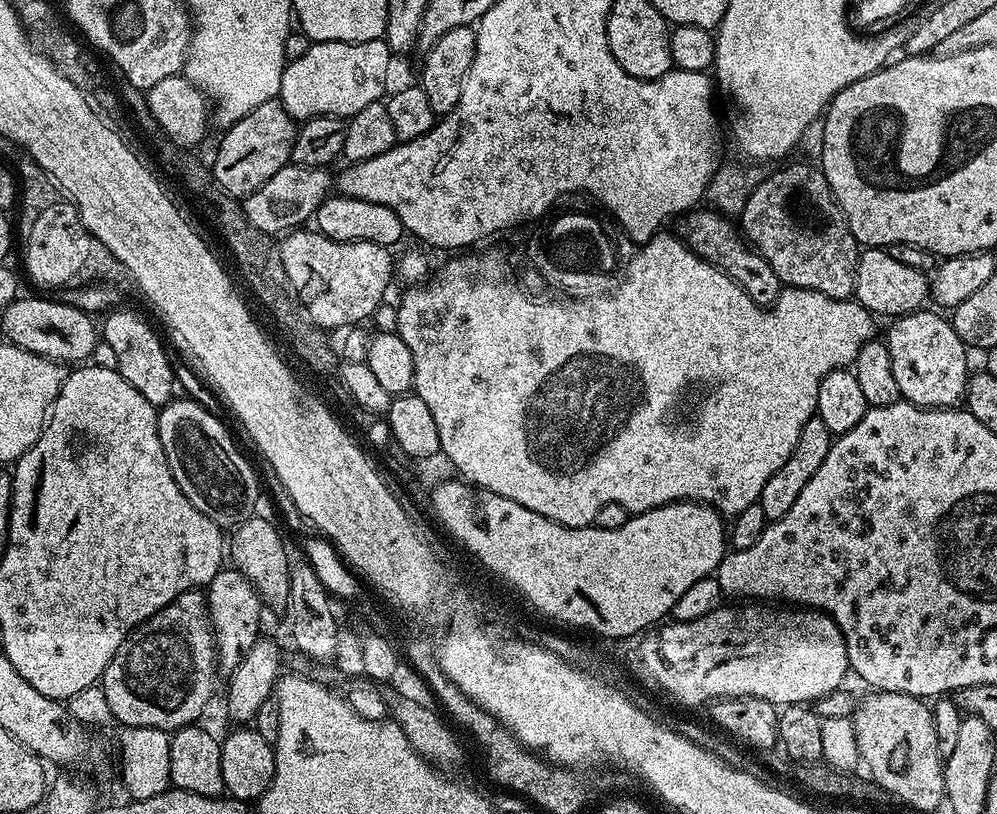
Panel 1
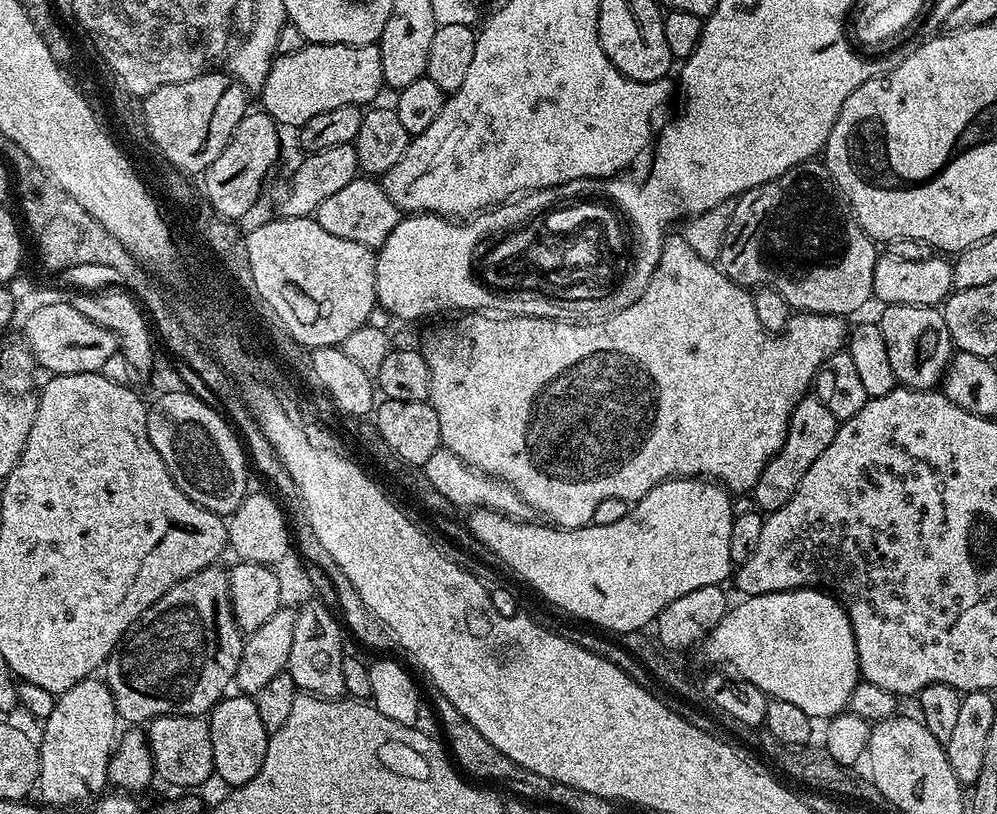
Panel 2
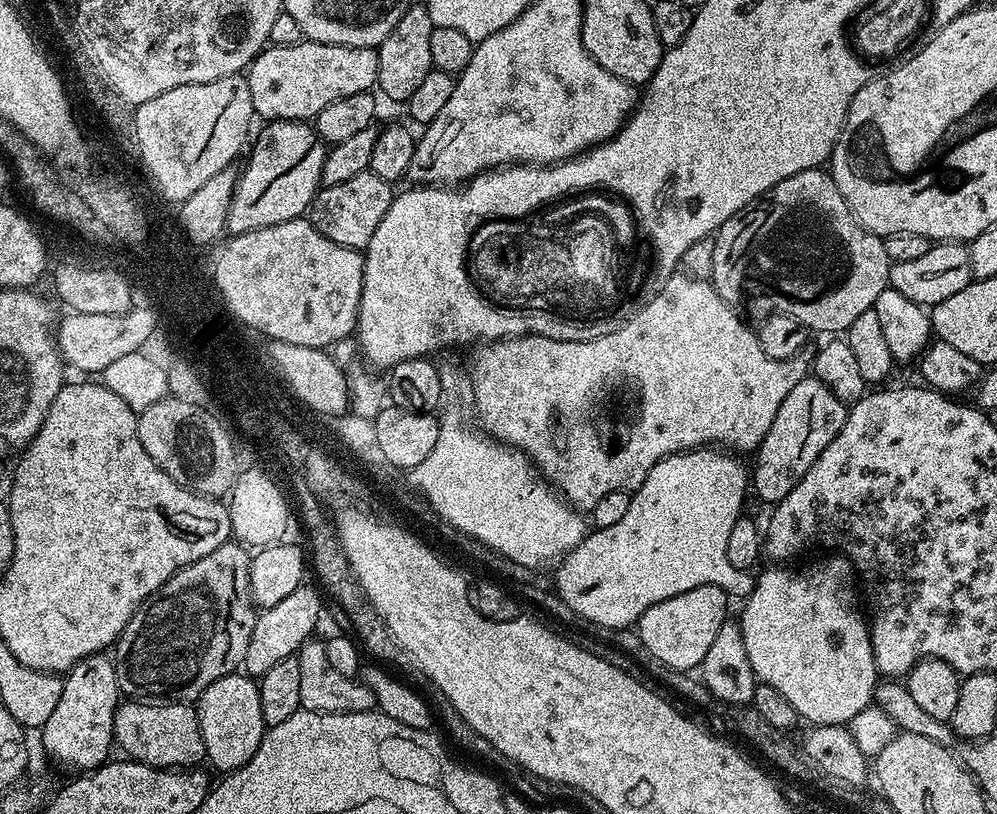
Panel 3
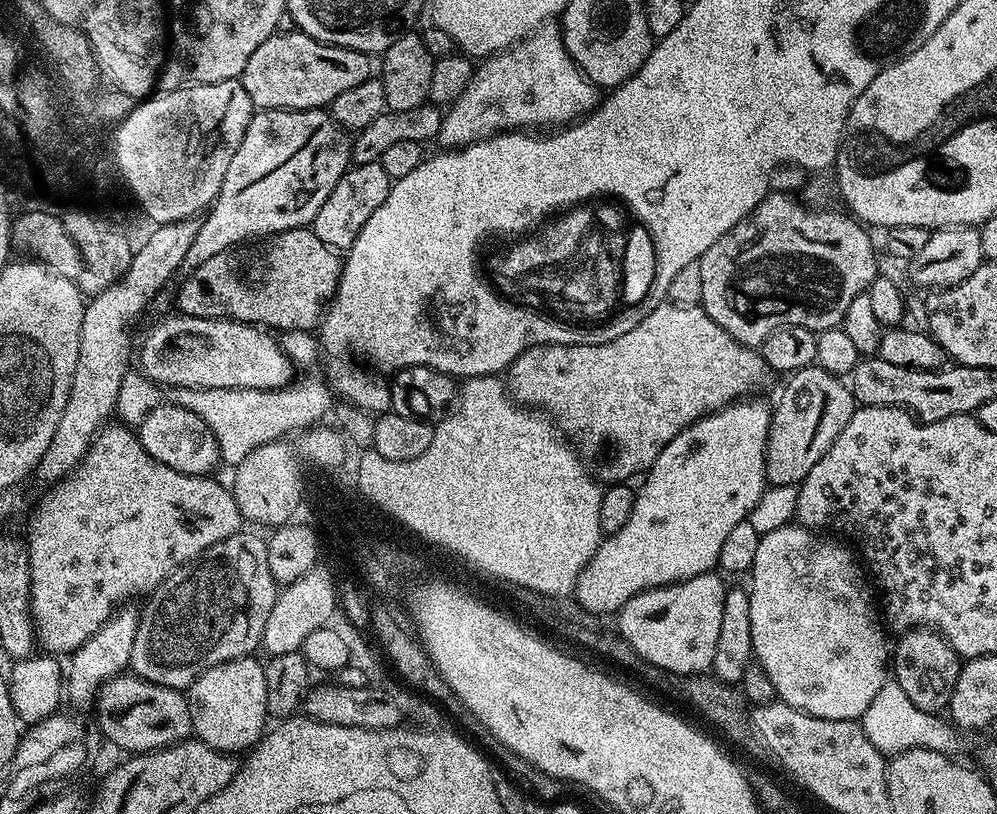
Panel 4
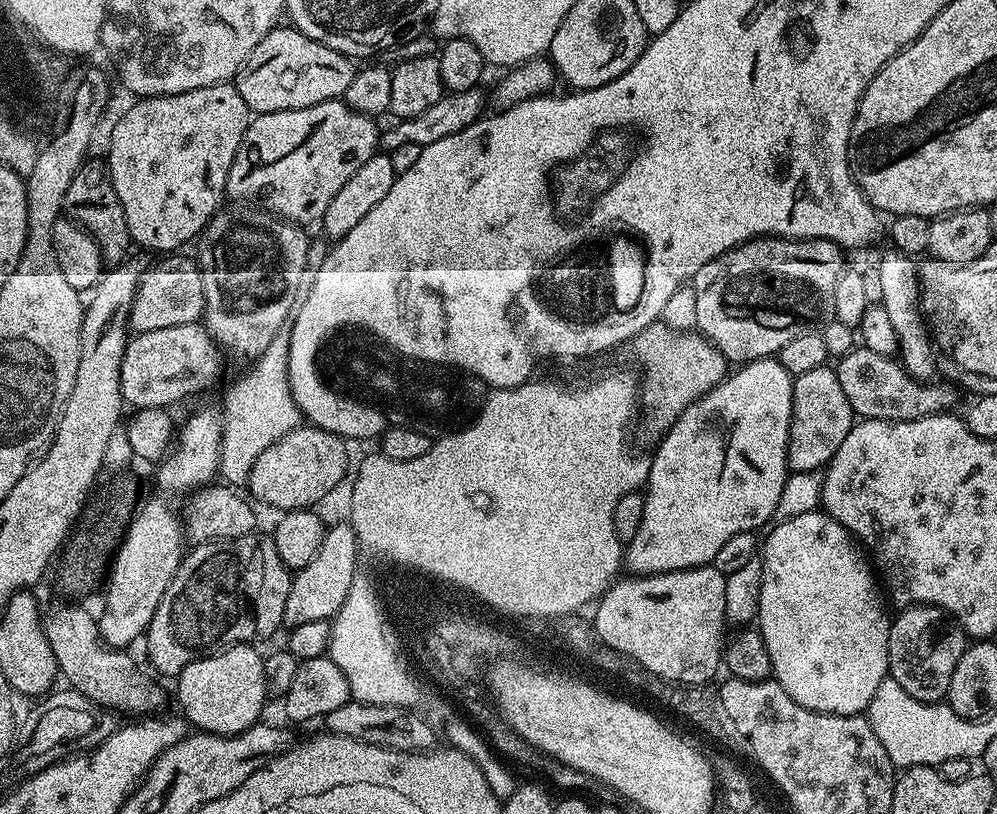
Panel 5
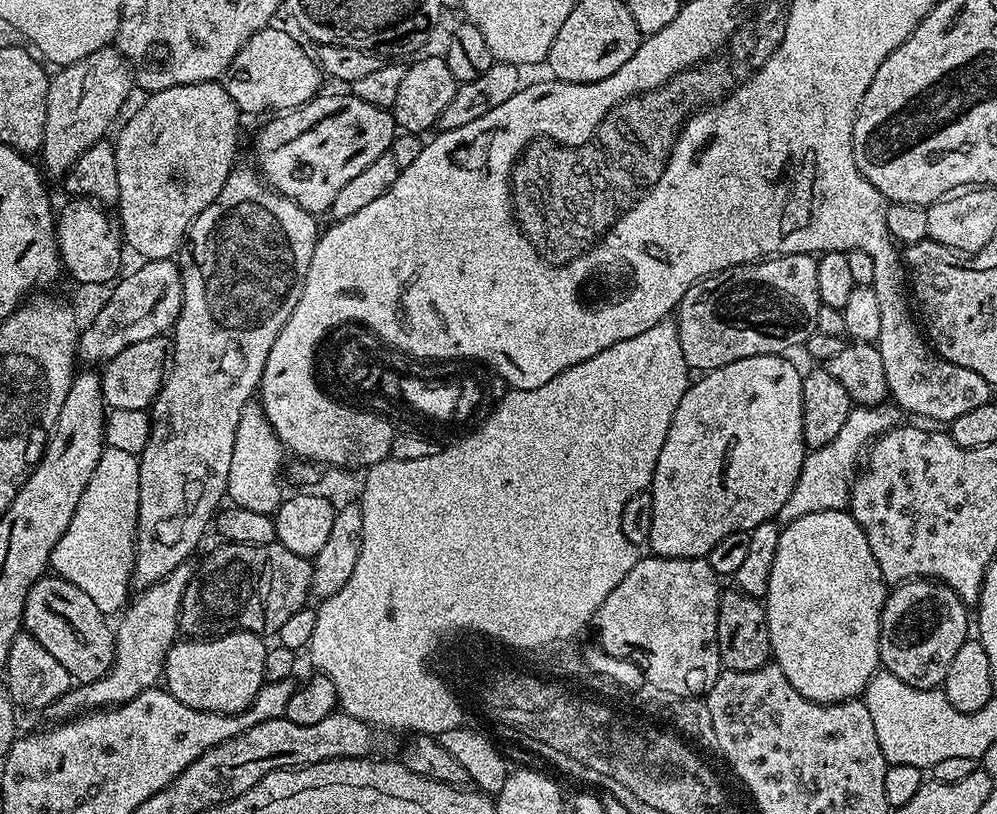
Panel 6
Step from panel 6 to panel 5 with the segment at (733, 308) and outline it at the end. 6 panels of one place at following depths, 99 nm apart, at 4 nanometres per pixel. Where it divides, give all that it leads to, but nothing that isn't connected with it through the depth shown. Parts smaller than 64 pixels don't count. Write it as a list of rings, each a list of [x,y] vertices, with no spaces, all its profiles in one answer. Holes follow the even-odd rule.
[[[758,236],[754,240],[748,240],[745,244],[731,248],[728,252],[723,252],[718,258],[706,262],[706,266],[702,266],[702,270],[698,270],[690,281],[690,287],[694,290],[698,306],[695,331],[699,332],[701,336],[705,336],[724,355],[725,360],[736,366],[747,364],[749,360],[775,357],[780,348],[786,346],[786,342],[790,342],[790,338],[798,338],[798,334],[817,331],[833,315],[836,277],[845,267],[844,260],[840,255],[842,255],[840,245],[829,240],[785,240],[783,236]]]

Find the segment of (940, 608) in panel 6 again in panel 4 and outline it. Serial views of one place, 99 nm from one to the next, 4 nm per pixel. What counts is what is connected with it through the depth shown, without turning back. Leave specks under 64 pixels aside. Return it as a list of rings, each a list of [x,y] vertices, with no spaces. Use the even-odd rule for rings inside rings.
[[[911,628],[897,640],[900,641],[894,644],[894,651],[890,656],[890,672],[895,684],[902,686],[906,698],[910,698],[910,702],[914,702],[918,710],[943,713],[954,694],[954,682],[958,682],[961,656],[954,651],[945,636],[930,628]]]

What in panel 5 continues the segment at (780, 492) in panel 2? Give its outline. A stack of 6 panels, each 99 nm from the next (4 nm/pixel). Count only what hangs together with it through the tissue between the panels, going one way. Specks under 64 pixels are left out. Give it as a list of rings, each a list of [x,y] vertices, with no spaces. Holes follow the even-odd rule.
[[[825,366],[806,370],[792,381],[792,421],[788,439],[788,467],[792,472],[814,472],[823,469],[834,458],[842,438],[850,434],[854,413],[838,383],[836,369]]]

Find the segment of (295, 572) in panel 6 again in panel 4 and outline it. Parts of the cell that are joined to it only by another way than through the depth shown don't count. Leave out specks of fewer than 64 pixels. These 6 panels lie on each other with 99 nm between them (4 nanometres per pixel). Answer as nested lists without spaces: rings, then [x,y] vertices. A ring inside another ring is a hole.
[[[241,530],[230,538],[222,538],[222,542],[210,546],[201,556],[175,568],[147,597],[148,605],[140,612],[138,634],[134,634],[134,648],[130,650],[131,675],[158,686],[186,690],[206,670],[252,656],[255,648],[261,647],[266,618],[270,618],[270,610],[274,610],[277,595],[278,585],[270,574],[265,537]]]

